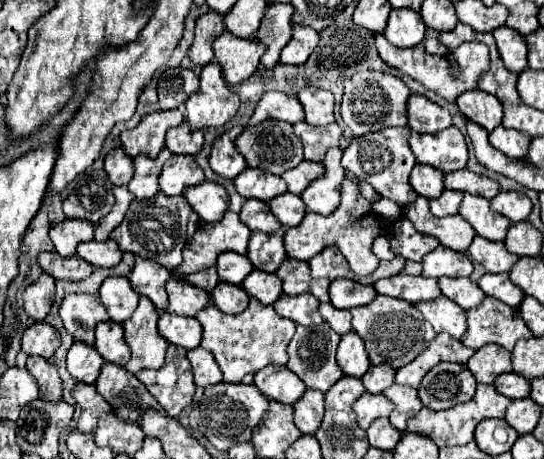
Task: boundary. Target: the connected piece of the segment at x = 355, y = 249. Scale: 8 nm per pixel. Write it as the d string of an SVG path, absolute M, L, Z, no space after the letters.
M346 177L342 183L342 203L338 205L338 209L326 217L318 213L306 213L300 225L290 227L286 231L284 243L286 243L288 257L302 259L302 261L312 259L314 255L318 255L322 249L330 245L336 245L344 253L346 261L350 263L350 271L356 273L358 277L366 277L378 267L378 257L370 249L372 241L378 235L382 235L380 217L372 211L372 203L360 195L358 183Z

